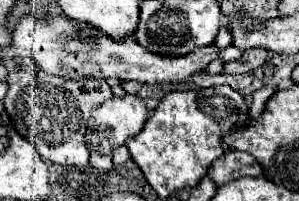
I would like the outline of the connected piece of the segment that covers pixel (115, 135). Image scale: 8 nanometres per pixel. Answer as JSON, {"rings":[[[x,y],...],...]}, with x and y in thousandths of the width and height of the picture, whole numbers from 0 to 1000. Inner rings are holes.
{"rings":[[[421,468],[415,488],[375,478],[361,507],[328,527],[294,597],[288,677],[281,677],[288,726],[301,746],[301,826],[314,826],[328,846],[368,846],[375,836],[375,756],[395,726],[421,716],[428,687],[455,677],[475,647],[488,587],[495,587],[495,547],[488,547],[482,507],[441,468]]]}

